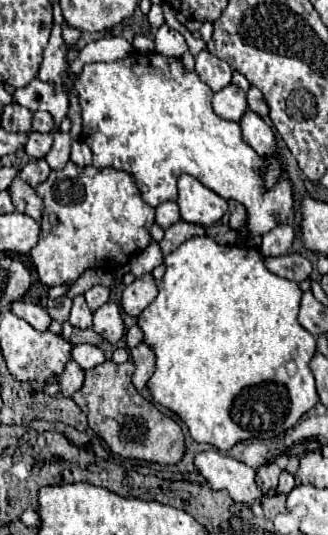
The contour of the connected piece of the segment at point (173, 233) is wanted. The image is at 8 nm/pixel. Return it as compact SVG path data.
M179 220L177 224L173 224L171 228L165 230L165 238L159 242L161 252L167 256L173 250L177 250L177 246L183 244L185 240L195 238L195 236L203 236L203 234L205 234L205 228L203 226L195 226L195 224L189 224L189 222Z

